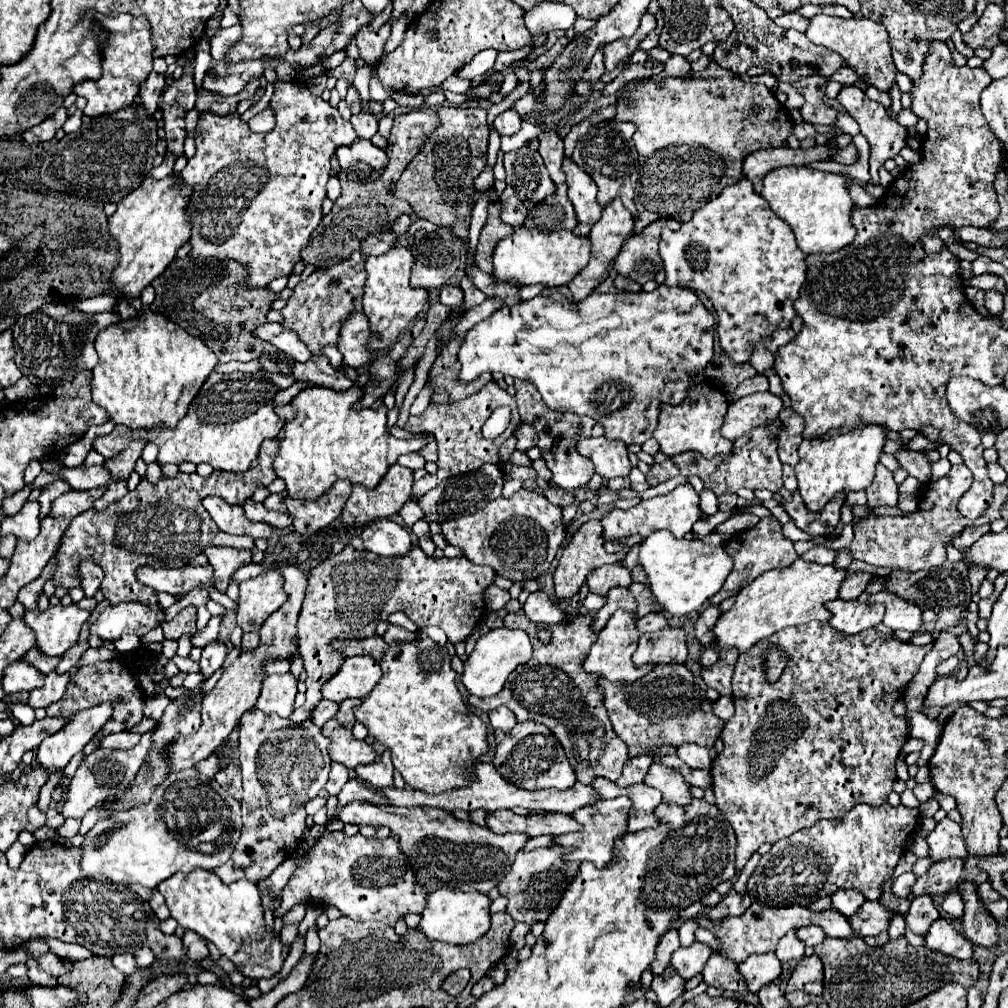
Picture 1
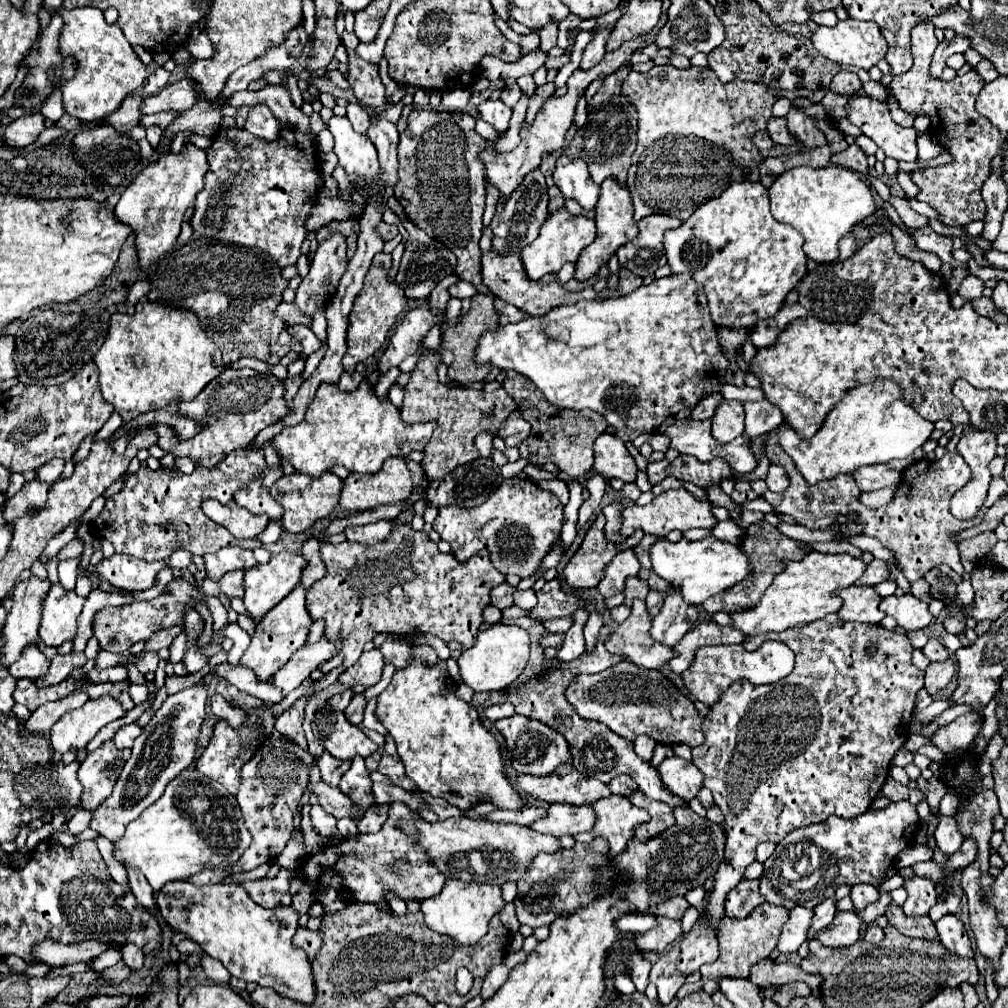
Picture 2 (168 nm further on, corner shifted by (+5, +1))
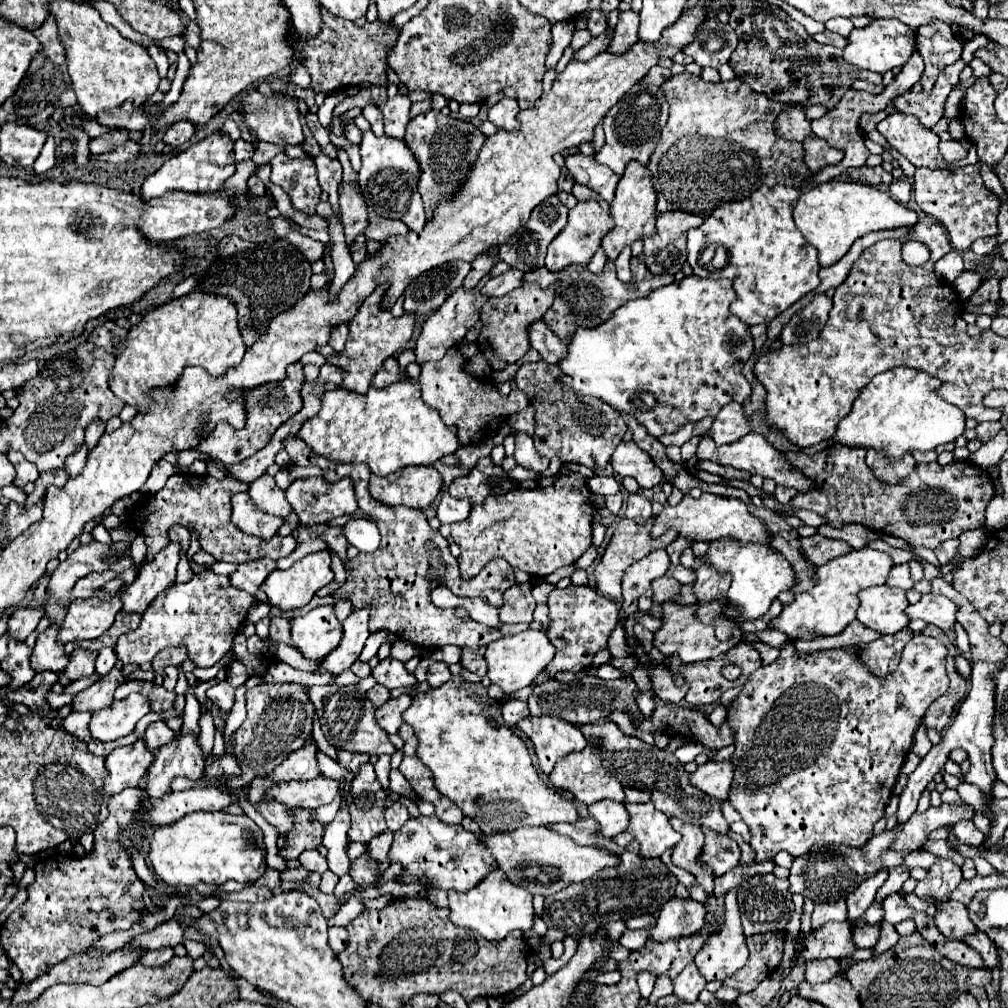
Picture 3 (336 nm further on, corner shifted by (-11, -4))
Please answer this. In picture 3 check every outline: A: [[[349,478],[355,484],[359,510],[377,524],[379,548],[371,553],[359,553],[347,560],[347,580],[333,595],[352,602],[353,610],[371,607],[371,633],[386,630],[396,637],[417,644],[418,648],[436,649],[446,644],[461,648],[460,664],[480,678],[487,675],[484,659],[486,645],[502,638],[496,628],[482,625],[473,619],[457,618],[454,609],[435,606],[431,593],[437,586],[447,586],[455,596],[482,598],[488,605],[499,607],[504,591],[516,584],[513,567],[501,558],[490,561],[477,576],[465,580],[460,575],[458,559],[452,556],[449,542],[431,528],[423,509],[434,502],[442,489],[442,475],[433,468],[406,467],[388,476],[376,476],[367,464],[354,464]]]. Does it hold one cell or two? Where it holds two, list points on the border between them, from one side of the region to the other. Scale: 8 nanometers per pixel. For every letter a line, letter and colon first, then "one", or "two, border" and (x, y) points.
A: two, border (371, 473), (368, 479), (368, 490), (374, 498), (387, 505), (401, 504), (422, 509)

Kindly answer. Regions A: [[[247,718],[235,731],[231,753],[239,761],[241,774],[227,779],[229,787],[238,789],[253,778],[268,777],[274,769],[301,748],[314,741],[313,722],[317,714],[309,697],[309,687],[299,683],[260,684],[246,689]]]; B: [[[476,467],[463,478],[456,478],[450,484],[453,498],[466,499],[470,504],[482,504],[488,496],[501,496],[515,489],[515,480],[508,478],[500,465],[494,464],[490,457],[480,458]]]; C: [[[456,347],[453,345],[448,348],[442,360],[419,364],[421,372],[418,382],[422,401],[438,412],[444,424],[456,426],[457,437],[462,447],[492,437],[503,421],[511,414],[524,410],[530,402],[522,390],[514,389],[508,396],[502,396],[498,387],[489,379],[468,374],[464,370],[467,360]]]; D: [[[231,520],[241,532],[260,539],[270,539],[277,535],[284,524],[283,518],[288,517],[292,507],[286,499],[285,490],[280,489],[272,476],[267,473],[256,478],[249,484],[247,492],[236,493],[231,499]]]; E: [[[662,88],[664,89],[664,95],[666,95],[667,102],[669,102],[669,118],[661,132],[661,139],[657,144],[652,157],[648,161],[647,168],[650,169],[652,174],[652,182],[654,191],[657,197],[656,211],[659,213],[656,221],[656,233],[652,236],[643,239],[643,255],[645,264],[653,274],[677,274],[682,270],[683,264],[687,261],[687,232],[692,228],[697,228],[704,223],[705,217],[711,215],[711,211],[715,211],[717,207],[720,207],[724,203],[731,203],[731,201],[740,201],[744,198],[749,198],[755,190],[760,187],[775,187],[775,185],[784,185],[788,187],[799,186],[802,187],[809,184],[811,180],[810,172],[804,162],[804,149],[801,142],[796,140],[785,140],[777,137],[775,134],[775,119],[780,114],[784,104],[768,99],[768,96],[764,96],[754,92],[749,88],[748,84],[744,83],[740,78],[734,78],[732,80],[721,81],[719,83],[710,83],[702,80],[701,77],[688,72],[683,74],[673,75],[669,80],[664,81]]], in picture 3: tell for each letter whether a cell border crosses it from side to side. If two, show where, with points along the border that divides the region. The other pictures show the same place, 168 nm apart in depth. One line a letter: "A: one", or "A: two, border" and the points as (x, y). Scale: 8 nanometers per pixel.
A: one
B: one
C: one
D: two, border (247, 491), (251, 500), (260, 509), (282, 518)
E: two, border (659, 213), (676, 209), (696, 213), (704, 217)

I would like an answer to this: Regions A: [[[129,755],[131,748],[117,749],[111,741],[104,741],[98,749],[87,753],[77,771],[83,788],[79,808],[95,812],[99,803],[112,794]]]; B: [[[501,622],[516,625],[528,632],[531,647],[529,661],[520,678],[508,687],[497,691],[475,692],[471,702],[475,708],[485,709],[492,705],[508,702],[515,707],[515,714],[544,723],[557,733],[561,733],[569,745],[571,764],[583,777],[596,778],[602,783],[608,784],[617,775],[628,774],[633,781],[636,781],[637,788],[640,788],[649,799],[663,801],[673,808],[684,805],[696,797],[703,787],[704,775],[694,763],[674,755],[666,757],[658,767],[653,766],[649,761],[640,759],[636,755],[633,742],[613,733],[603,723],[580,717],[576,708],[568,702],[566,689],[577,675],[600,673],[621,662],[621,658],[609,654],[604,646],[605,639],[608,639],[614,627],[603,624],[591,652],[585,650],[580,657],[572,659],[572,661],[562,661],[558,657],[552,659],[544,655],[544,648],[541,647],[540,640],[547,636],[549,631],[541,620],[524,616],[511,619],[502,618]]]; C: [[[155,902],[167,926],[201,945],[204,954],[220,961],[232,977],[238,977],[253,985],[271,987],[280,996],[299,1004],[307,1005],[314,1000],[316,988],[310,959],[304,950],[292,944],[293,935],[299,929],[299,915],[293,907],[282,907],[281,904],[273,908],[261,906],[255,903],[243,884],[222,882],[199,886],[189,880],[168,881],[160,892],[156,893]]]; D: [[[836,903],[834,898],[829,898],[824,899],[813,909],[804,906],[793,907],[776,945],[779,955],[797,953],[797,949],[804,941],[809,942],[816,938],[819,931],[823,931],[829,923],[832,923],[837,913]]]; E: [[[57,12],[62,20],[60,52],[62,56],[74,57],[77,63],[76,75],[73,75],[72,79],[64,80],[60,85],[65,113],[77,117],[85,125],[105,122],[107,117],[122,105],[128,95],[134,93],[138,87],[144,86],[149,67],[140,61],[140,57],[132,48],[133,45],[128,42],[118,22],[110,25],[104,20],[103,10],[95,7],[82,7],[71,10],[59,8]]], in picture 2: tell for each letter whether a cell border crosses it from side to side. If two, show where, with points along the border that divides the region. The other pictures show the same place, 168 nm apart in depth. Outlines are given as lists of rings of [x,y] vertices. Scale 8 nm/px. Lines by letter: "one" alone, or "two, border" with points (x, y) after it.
A: one
B: two, border (657, 767), (656, 770), (660, 783), (685, 803)
C: one
D: two, border (813, 909), (806, 930), (807, 940)
E: one

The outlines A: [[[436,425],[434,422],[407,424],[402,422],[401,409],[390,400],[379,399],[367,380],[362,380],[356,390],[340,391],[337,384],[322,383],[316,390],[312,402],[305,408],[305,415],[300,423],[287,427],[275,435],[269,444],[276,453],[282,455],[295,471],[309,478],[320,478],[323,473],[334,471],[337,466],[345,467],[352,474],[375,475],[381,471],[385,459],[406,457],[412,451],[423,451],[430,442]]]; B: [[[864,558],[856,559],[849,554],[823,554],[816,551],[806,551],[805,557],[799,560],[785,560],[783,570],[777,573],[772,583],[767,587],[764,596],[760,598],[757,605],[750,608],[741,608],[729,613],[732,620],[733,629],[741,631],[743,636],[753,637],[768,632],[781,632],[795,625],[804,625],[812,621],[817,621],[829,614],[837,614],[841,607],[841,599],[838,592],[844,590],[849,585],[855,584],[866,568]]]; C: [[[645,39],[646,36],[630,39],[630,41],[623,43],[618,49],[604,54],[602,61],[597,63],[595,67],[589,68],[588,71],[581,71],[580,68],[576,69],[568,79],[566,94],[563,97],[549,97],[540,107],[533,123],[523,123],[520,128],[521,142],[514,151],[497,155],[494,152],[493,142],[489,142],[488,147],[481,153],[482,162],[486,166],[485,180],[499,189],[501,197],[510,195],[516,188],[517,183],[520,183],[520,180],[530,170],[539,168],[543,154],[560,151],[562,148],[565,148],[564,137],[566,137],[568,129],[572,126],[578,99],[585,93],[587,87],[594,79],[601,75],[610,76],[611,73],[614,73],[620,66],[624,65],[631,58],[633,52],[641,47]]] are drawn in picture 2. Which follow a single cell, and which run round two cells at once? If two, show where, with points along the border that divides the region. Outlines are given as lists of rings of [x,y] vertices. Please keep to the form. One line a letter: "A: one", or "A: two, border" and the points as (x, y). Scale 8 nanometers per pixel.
A: one
B: one
C: one

